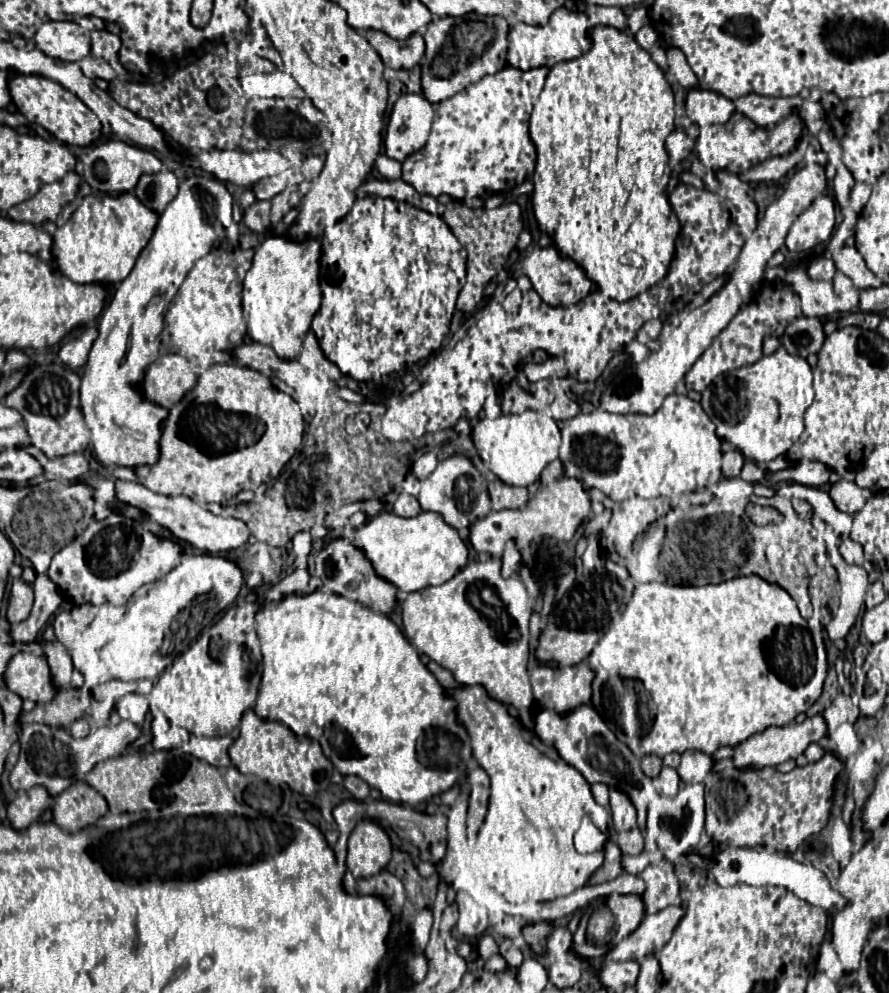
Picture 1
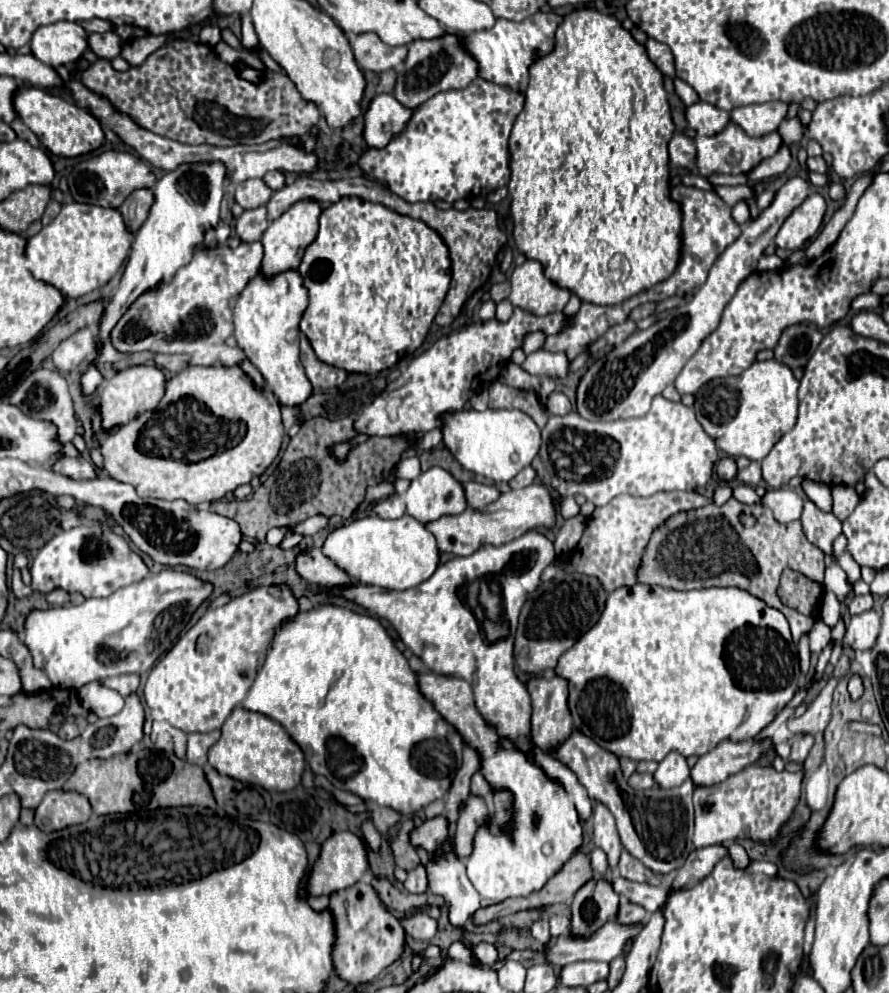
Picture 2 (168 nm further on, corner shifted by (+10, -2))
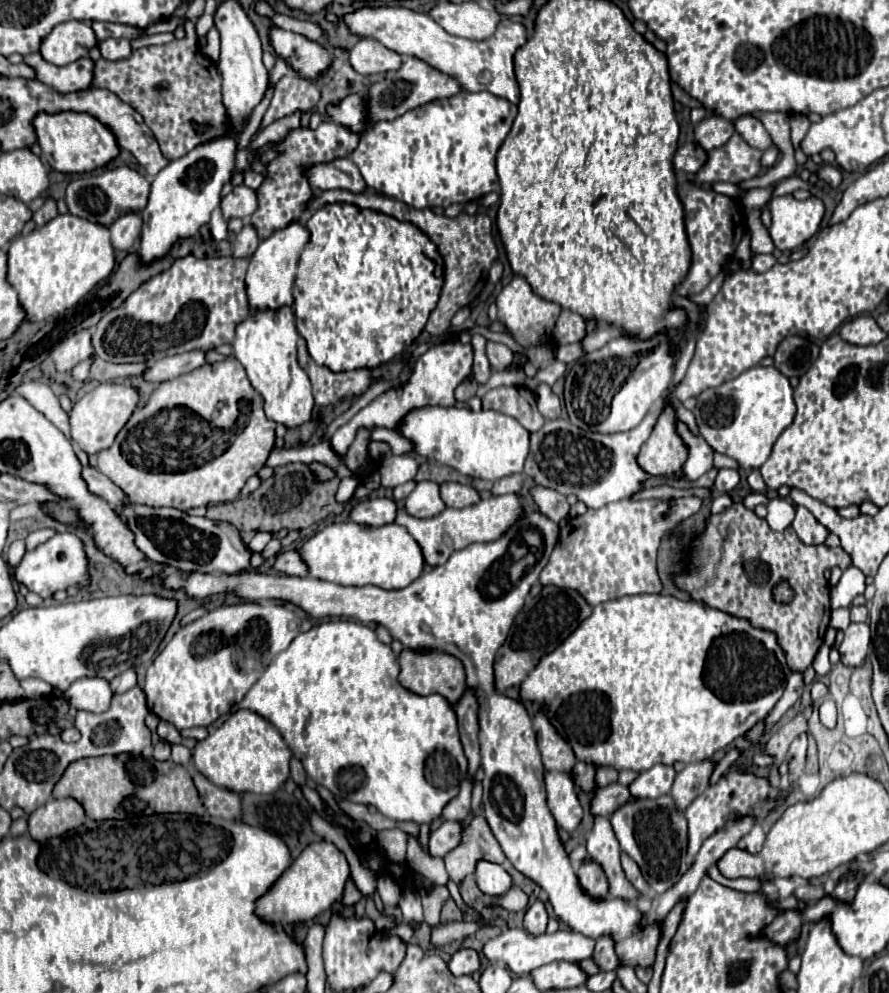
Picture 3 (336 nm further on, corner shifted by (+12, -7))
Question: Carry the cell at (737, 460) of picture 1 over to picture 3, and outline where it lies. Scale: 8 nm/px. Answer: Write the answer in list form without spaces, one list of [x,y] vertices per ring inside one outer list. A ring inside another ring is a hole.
[[[718,469],[718,477],[716,477],[714,487],[720,493],[728,493],[738,485],[738,481],[740,481],[740,475],[736,469]]]

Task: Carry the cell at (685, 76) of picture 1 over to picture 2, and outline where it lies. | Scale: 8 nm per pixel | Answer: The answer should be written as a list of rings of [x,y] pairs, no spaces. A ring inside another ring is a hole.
[[[674,78],[674,86],[676,86],[676,94],[682,98],[682,102],[684,102],[686,106],[692,106],[692,104],[700,102],[698,94],[694,92],[694,88],[692,88],[692,86],[688,86],[686,82],[682,82],[680,78]]]

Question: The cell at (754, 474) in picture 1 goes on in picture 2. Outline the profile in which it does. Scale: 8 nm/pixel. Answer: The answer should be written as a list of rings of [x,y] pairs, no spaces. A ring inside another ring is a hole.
[[[750,462],[748,468],[740,470],[738,472],[738,480],[748,484],[748,486],[758,486],[758,482],[762,480],[762,474],[760,474],[760,462]]]

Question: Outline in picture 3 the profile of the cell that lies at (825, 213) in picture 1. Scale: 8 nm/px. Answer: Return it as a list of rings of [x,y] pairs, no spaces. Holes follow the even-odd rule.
[[[792,195],[774,197],[770,201],[772,227],[770,237],[780,251],[804,245],[818,229],[824,217],[824,203],[818,197],[796,201]]]

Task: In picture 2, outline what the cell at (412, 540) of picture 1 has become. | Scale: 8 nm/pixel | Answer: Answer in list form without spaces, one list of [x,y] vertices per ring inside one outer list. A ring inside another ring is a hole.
[[[374,514],[332,530],[322,544],[322,554],[356,582],[388,590],[408,590],[418,586],[434,574],[440,560],[436,540],[424,524],[410,516],[382,520]]]

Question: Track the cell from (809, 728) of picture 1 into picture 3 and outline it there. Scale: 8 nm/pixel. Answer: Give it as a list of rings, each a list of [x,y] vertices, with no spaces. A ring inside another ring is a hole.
[[[704,759],[704,761],[686,765],[686,769],[676,775],[670,795],[674,797],[678,809],[686,809],[698,795],[706,791],[714,769],[716,769],[716,763],[712,759]]]

